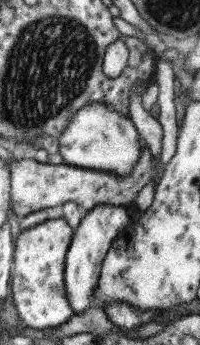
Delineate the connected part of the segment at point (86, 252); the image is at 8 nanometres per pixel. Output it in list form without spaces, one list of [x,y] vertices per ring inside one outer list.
[[[96,205],[85,213],[79,225],[72,230],[73,235],[65,254],[63,284],[67,304],[74,315],[92,307],[93,293],[97,286],[98,272],[105,252],[118,233],[132,223],[133,218],[134,213],[128,206]]]

